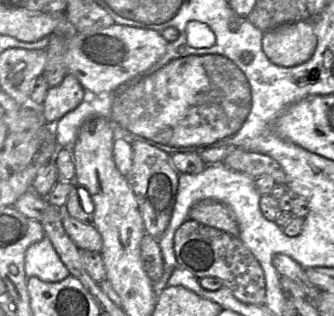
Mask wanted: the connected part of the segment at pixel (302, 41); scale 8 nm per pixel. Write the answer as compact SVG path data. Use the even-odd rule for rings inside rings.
M312 20L281 24L264 32L262 49L269 60L282 67L292 67L310 59L317 45Z

